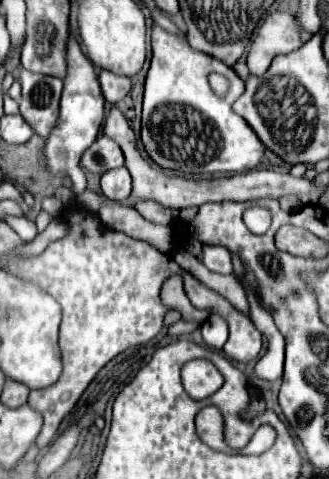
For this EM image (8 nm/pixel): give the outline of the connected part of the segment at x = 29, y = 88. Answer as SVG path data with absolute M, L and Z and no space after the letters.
M20 70L20 84L22 84L22 100L20 100L20 114L32 130L46 138L58 122L60 116L60 94L62 94L62 80L54 76L44 76L28 70Z

